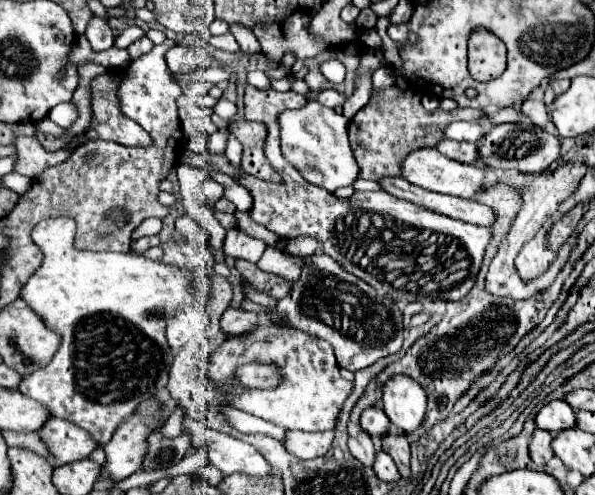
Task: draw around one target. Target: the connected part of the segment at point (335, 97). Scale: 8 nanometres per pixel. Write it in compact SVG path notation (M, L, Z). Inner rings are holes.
M328 89L328 91L322 91L320 95L318 95L318 101L322 103L322 105L326 105L326 107L338 107L338 105L344 105L346 103L346 95L344 93L340 93L340 91L336 91L336 89Z

